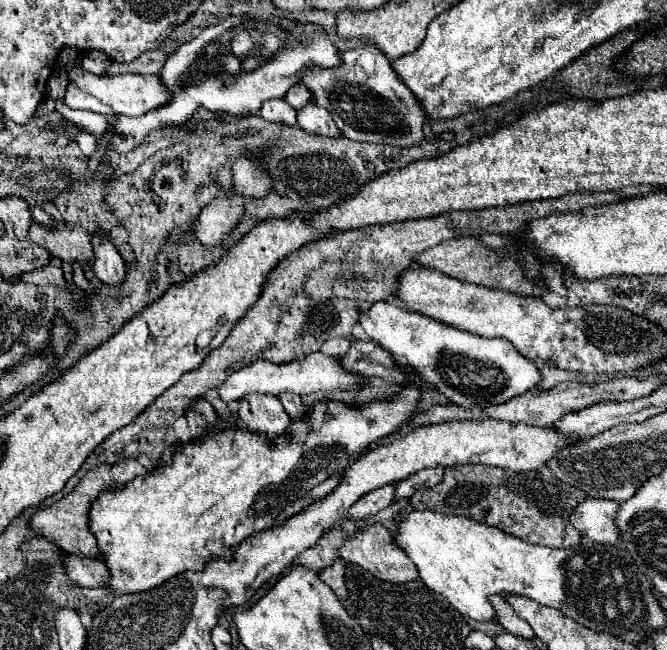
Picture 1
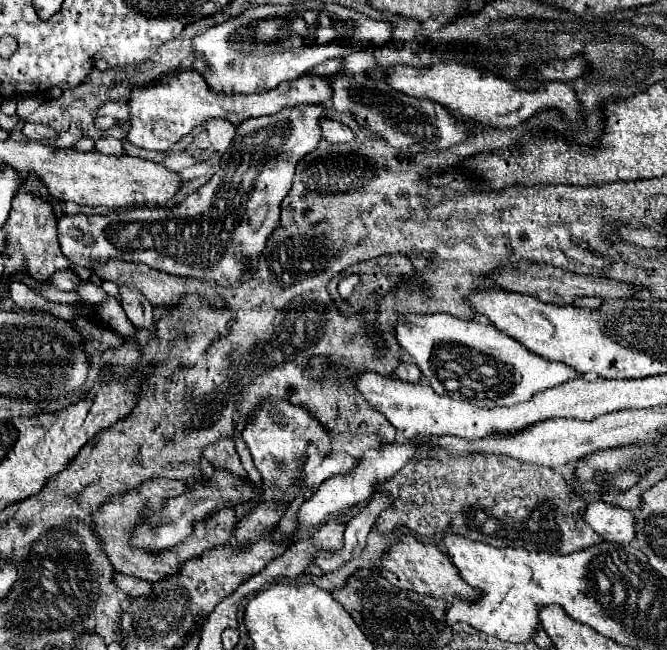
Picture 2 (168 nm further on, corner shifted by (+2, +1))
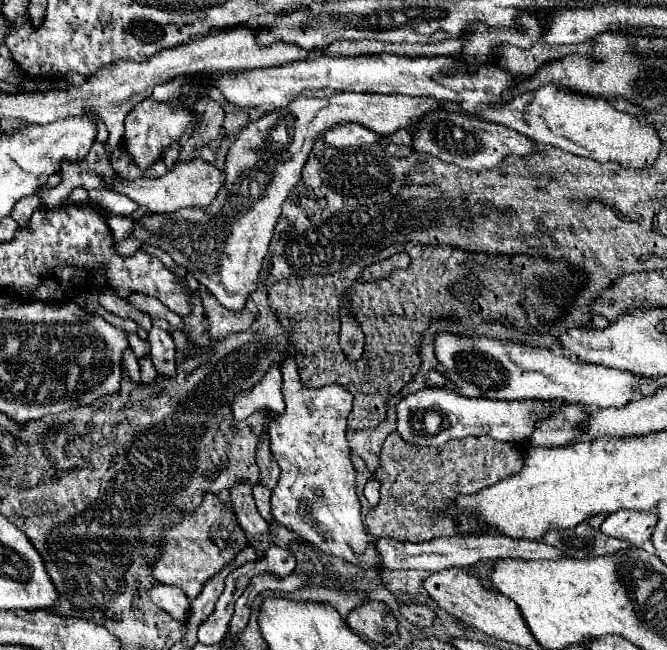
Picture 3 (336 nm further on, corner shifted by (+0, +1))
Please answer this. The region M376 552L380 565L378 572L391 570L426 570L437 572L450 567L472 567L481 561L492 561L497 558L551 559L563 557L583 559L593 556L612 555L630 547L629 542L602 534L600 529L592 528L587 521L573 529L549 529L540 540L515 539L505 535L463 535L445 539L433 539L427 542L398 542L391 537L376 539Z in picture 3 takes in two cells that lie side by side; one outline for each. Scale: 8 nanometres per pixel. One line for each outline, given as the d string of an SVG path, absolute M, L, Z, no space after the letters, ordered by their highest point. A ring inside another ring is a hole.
M587 521L573 529L549 529L539 541L559 549L566 558L577 559L612 555L630 547L629 542L602 534Z
M463 535L445 539L433 539L427 542L411 543L398 542L391 537L376 539L376 552L380 565L378 572L391 572L391 570L426 570L437 572L450 567L472 567L481 561L492 561L497 558L520 558L520 559L551 559L563 558L563 553L554 547L543 544L541 541L515 539L505 535Z

